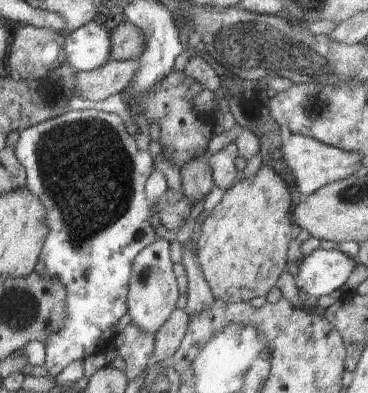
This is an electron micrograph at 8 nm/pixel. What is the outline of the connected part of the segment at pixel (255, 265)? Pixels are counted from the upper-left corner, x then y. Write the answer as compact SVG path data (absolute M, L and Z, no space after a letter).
M262 165L254 176L236 181L226 189L221 201L198 226L200 238L195 245L197 263L216 299L226 303L244 303L256 296L266 296L274 288L287 268L286 252L290 240L293 239L294 220L290 213L290 203L291 197L286 183L268 165Z

